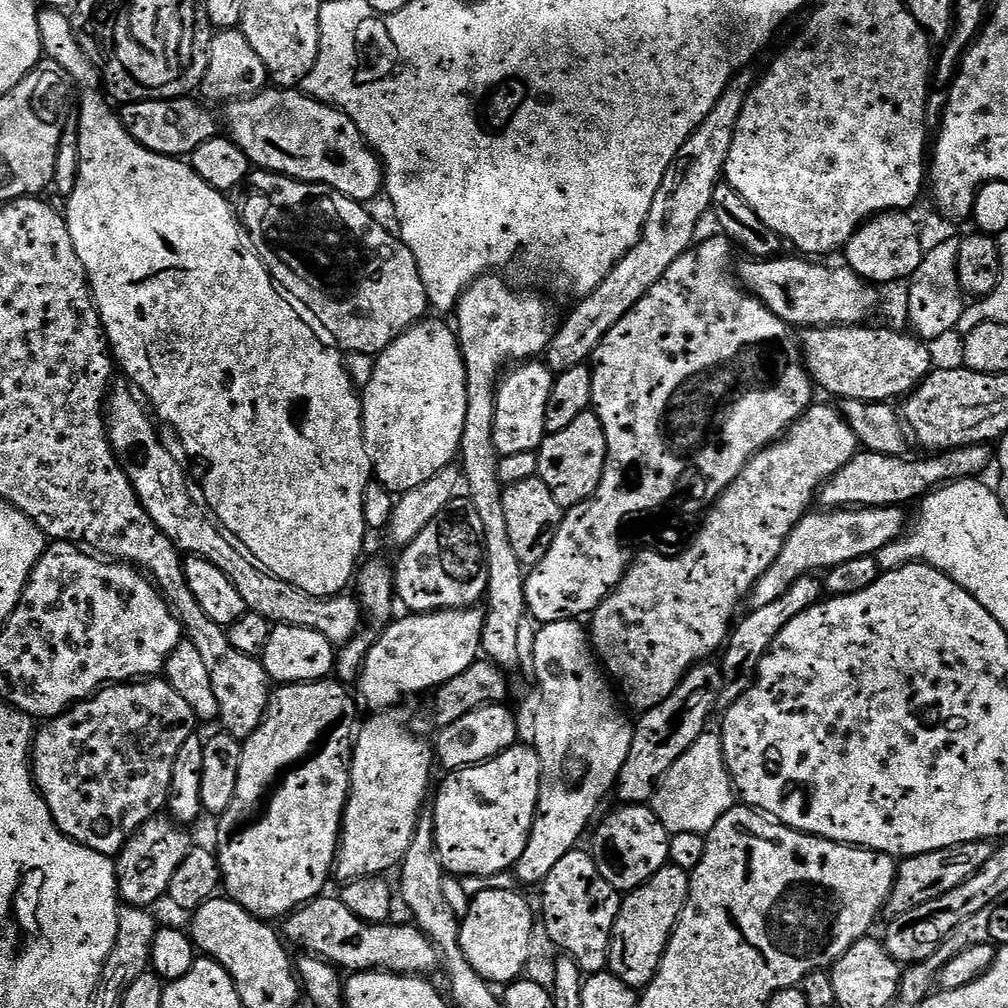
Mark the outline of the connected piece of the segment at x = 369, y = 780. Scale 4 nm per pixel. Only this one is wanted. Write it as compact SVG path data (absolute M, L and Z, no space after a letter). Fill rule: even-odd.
M389 710L386 712L377 712L367 717L369 720L364 725L359 725L358 731L354 736L354 747L352 749L352 787L348 797L348 804L344 807L344 822L340 830L340 846L336 853L336 862L334 865L335 879L340 879L340 882L349 880L357 880L358 878L366 878L367 876L384 876L388 871L399 869L404 862L406 850L410 850L410 842L416 833L416 826L420 822L424 799L429 799L430 788L428 792L428 783L432 780L432 764L434 768L434 748L431 743L428 744L420 736L415 736L408 729L408 720L400 713L400 710Z

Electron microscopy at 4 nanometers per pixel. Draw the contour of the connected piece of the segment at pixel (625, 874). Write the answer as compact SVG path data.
M624 804L619 807L597 826L592 836L590 855L598 866L598 874L602 874L602 878L606 878L606 882L610 882L616 892L627 894L641 888L669 863L670 834L651 807L643 804Z

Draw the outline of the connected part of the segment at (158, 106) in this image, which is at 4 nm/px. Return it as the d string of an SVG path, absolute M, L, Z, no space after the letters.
M187 96L172 100L140 100L123 105L118 115L124 128L142 147L163 156L188 158L202 142L210 142L218 135L215 116L203 103L200 105L192 99Z

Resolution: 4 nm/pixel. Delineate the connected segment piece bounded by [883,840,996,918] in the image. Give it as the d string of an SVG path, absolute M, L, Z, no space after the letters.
M975 840L962 842L958 846L946 846L942 850L930 850L930 854L901 859L883 915L888 918L901 916L906 914L906 910L914 910L914 906L922 906L926 902L934 902L934 898L942 898L942 894L950 894L954 886L962 886L966 878L978 874L978 870L986 866L995 849L996 844L993 841Z

